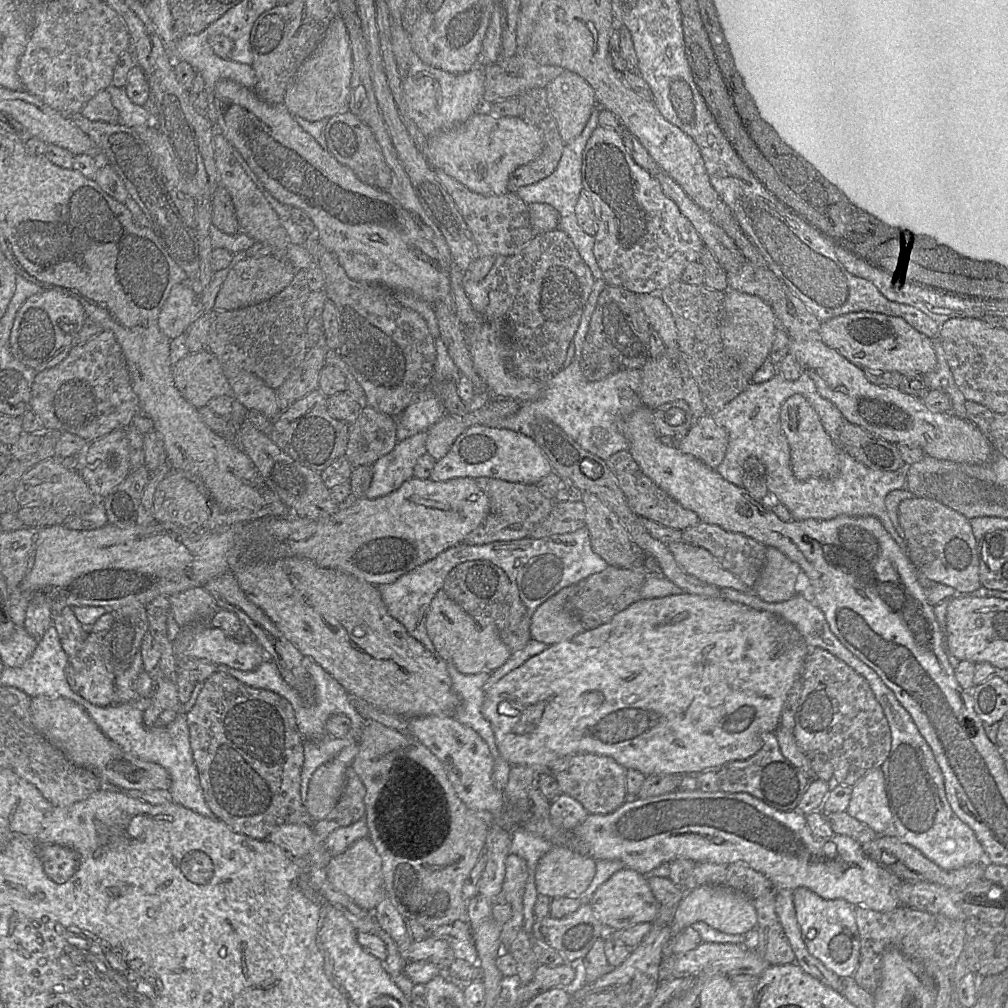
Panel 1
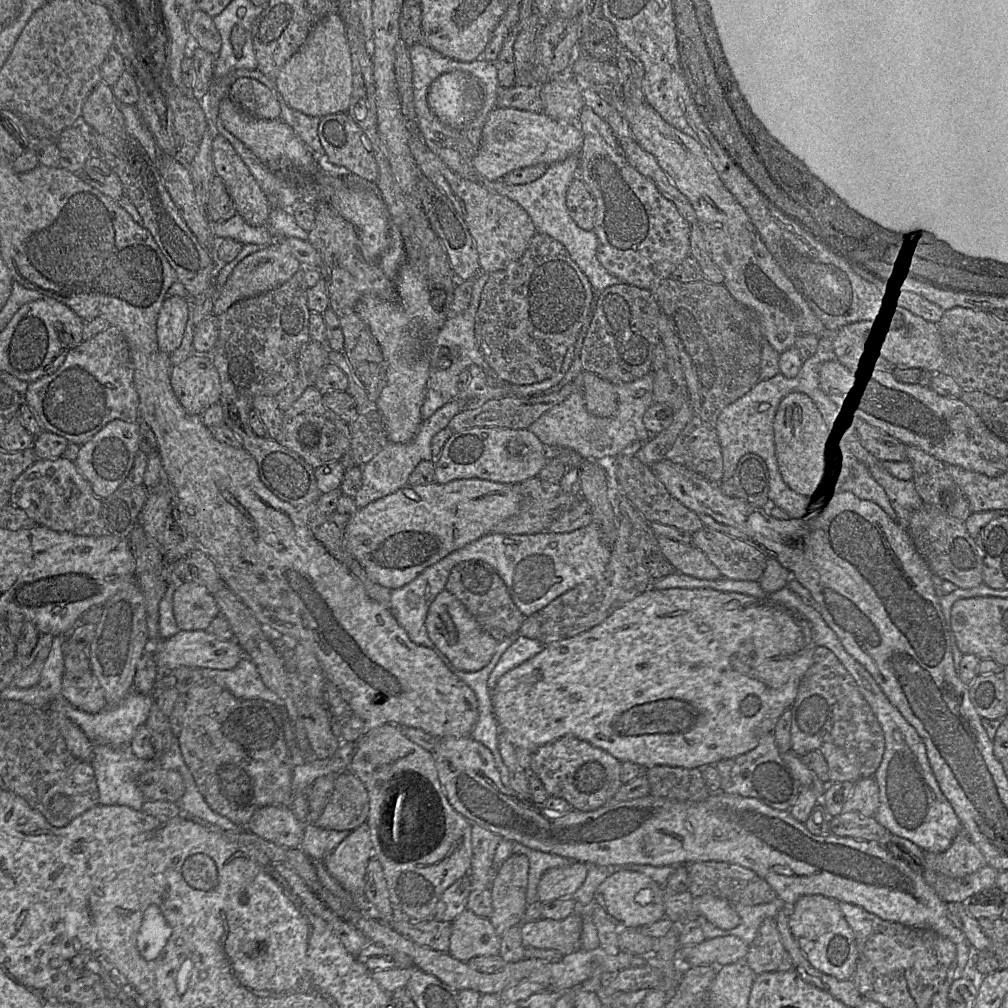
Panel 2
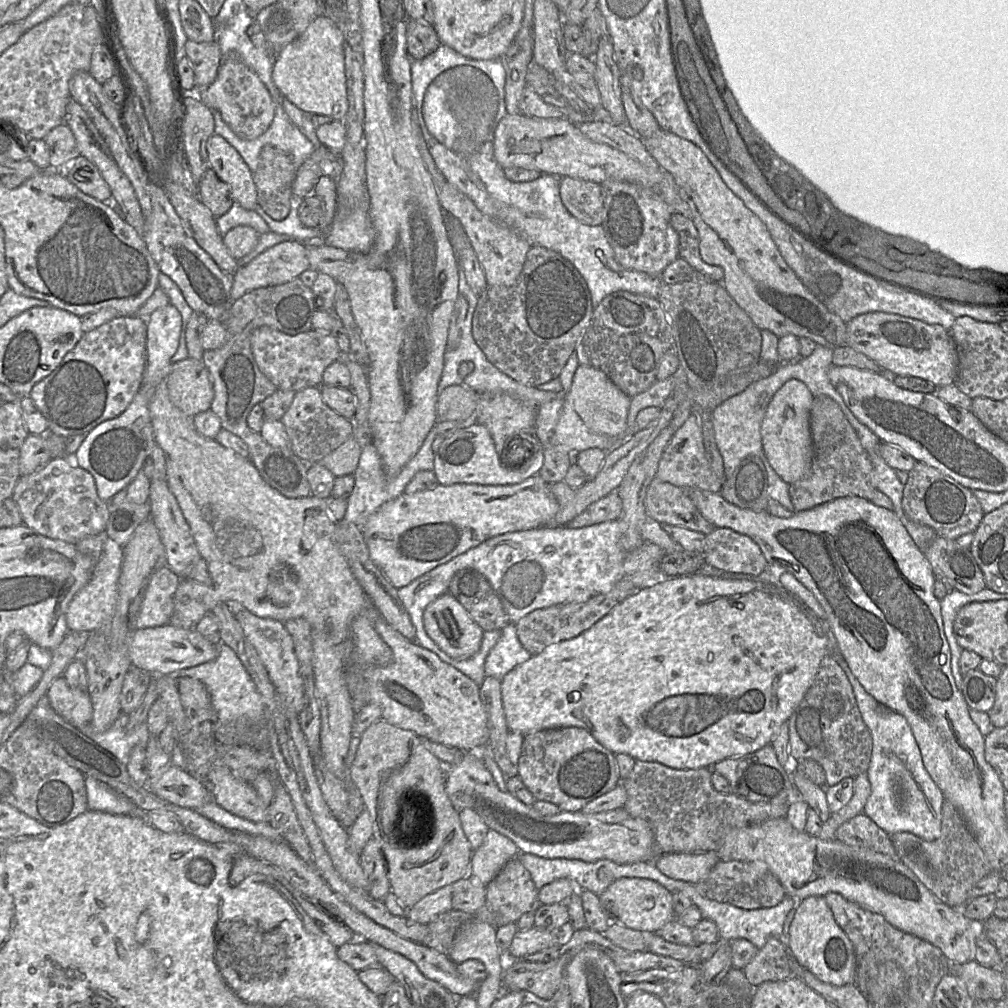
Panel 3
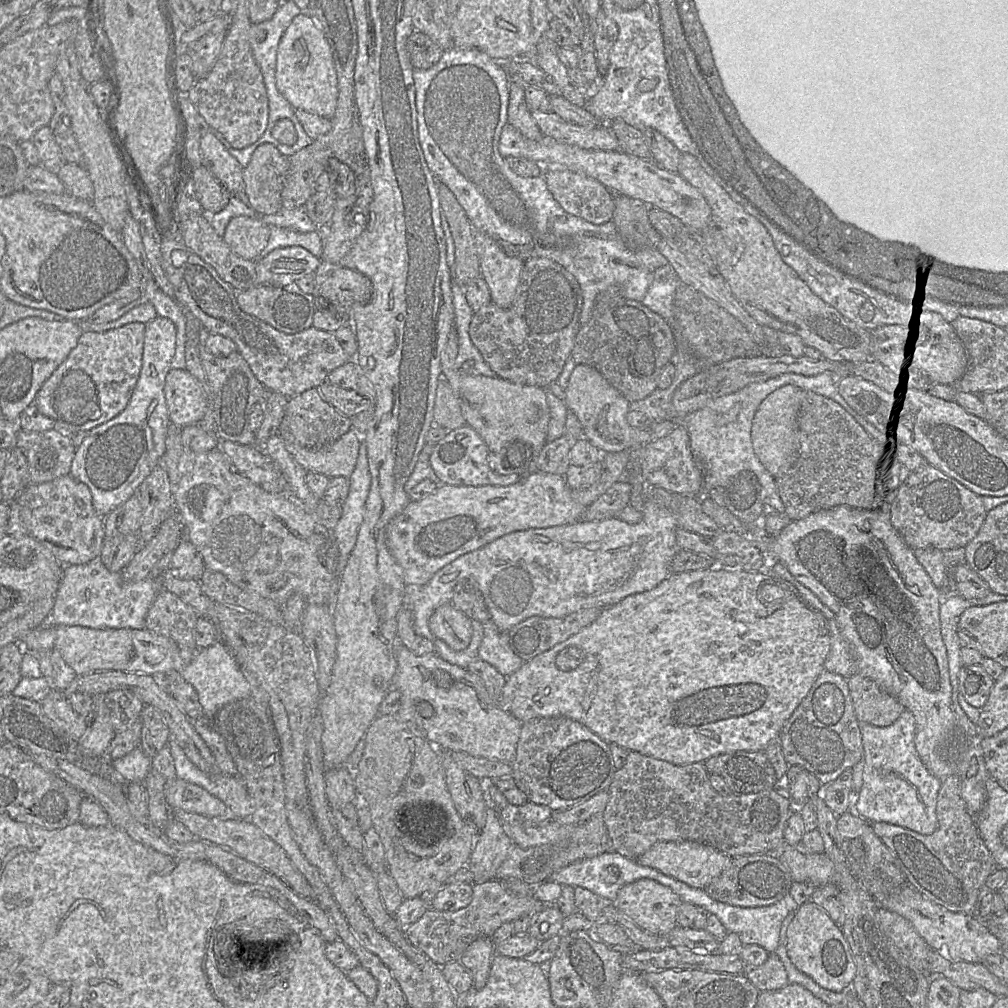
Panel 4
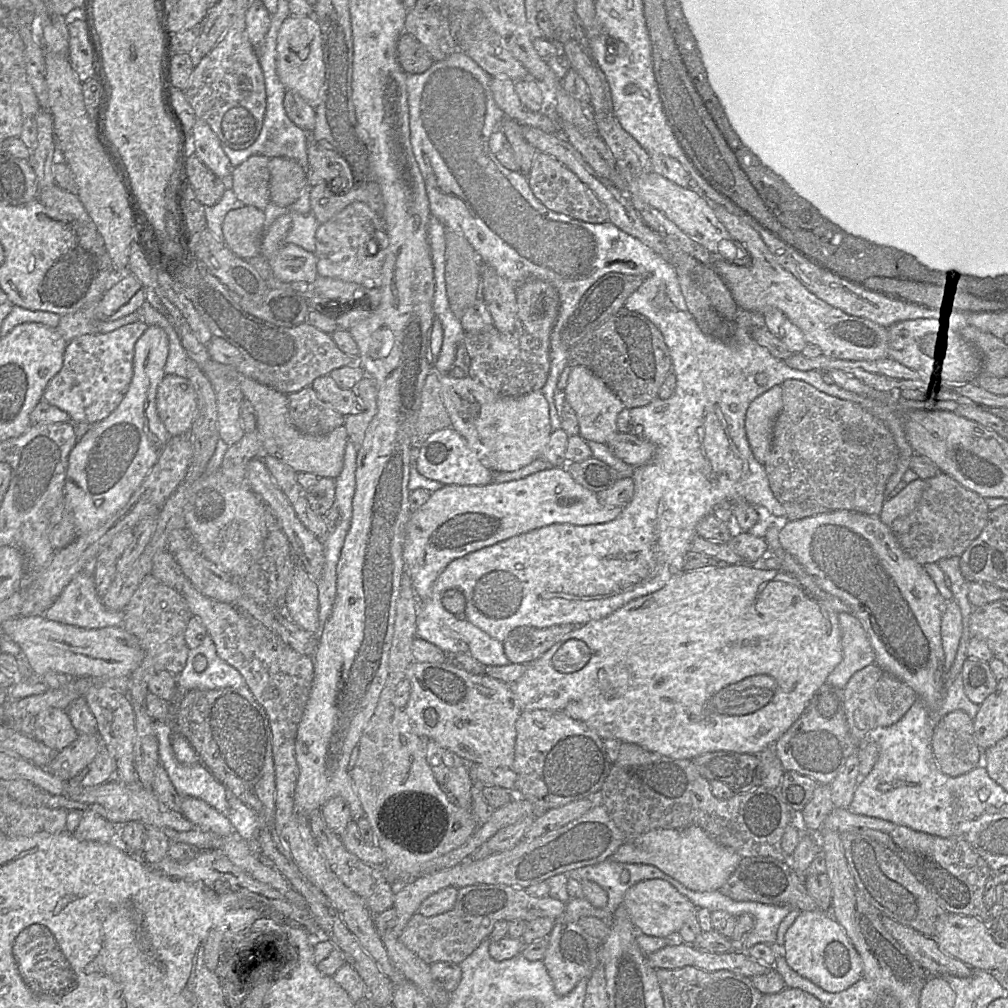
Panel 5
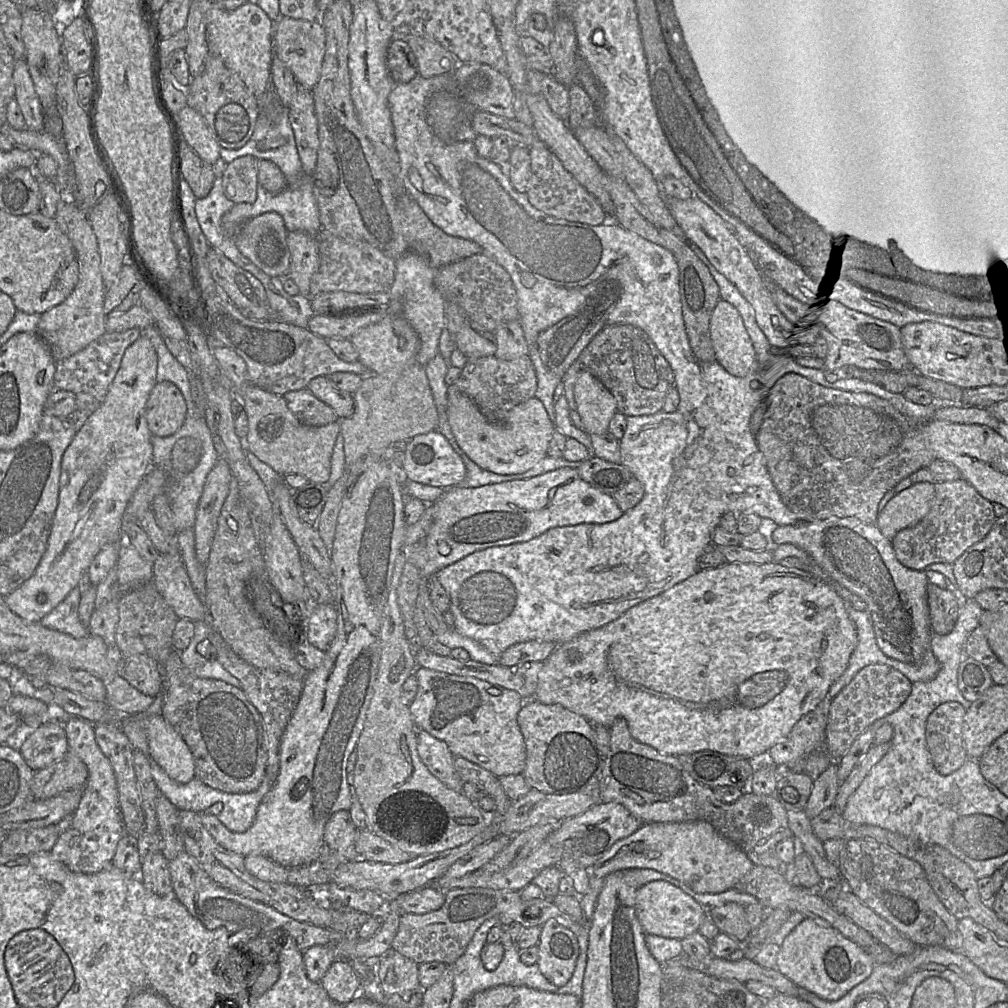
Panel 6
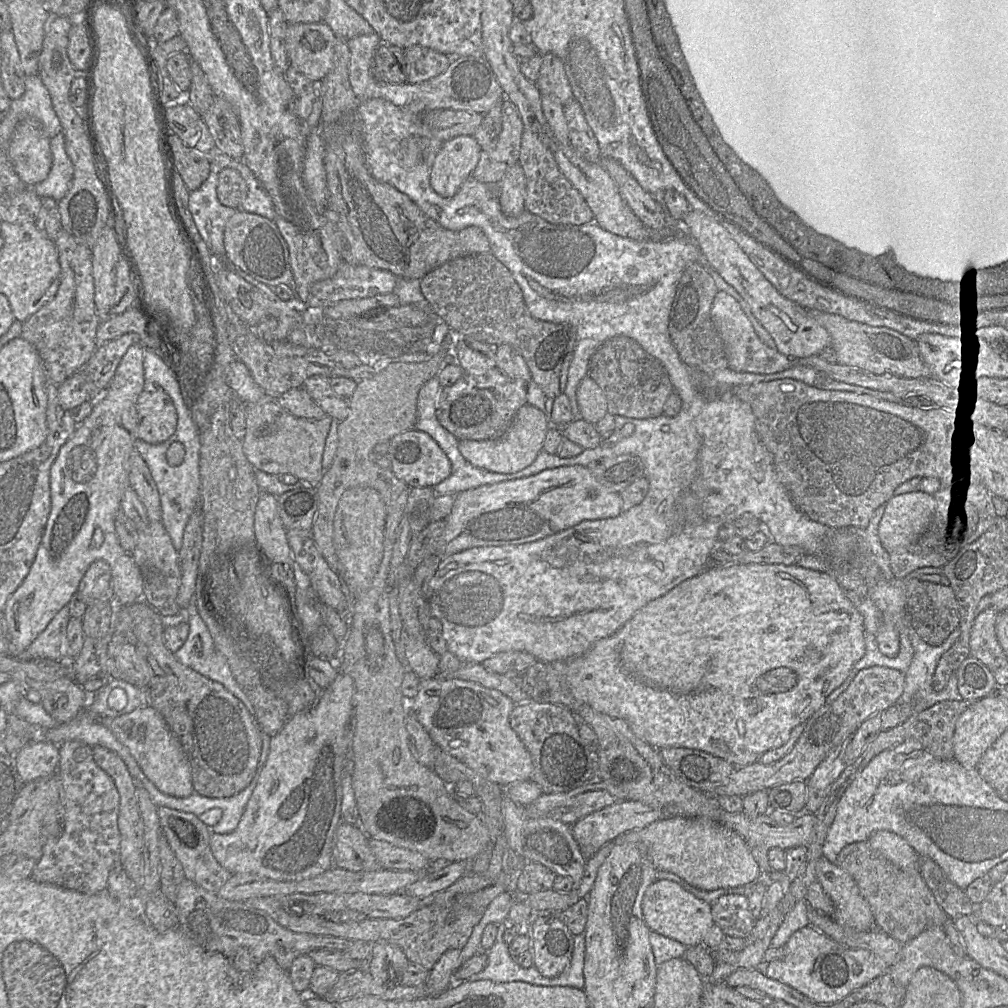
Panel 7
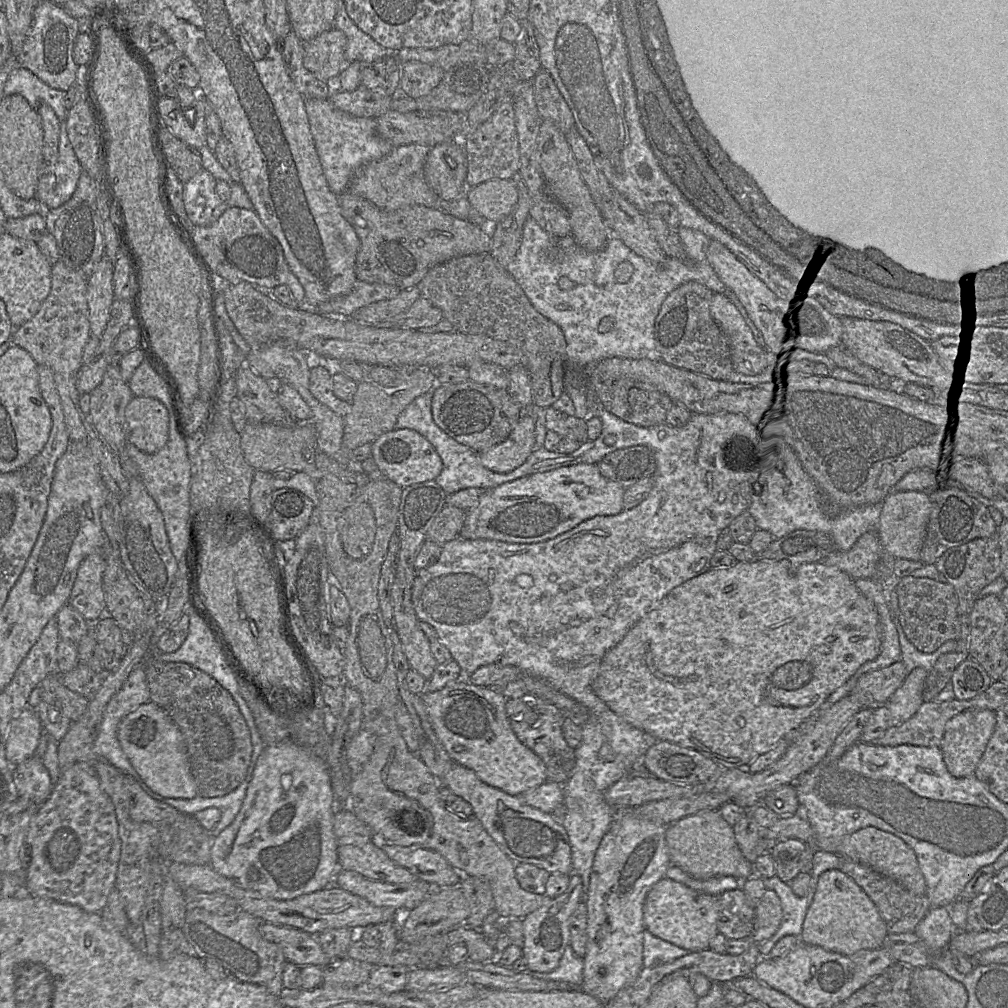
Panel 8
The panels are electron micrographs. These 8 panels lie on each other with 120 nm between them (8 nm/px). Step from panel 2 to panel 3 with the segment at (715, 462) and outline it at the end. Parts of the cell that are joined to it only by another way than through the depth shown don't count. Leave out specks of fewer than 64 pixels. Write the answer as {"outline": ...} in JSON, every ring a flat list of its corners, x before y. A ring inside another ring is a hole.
{"outline":[[691,414,673,434,661,456,655,477,686,490,697,488,720,493,724,481,719,479,710,467,706,457,702,430,695,415]]}

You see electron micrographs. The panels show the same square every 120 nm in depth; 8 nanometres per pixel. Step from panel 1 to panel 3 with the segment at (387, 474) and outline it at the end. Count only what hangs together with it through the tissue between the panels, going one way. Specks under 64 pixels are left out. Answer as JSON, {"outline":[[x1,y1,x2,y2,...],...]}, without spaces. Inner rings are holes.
{"outline":[[434,426,429,431,415,456,394,477,386,475,382,460,374,445,370,444,362,448,357,468,353,473,354,487,351,494,347,498,347,509,343,520,362,527,368,517,380,506,382,506,385,502,393,500,403,494,407,484,417,472,421,470,433,470,434,453,432,452,431,446,436,437,437,433]]}

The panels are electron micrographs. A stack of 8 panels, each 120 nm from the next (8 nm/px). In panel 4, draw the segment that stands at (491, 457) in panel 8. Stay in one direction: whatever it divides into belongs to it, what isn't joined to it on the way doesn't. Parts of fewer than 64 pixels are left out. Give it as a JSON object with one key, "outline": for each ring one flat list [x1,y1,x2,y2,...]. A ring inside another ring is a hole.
{"outline":[[452,329,441,357,442,378,448,381,458,398,466,424,483,438,490,452,501,457,505,462,504,469,510,467,517,456,522,456,524,460,533,459,532,455,538,456,547,443,551,419,546,389,499,377,460,374,460,369,455,369,457,354,458,334],[514,441,521,441,524,445,511,445]]}

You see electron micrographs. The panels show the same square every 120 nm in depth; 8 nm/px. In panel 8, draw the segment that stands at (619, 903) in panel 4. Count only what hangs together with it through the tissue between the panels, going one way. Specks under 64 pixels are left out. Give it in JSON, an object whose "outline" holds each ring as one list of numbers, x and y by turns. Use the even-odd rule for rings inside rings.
{"outline":[[666,876,648,891,643,904,643,920,654,936,690,952,709,948,711,939,719,933,717,928,718,896,691,889]]}

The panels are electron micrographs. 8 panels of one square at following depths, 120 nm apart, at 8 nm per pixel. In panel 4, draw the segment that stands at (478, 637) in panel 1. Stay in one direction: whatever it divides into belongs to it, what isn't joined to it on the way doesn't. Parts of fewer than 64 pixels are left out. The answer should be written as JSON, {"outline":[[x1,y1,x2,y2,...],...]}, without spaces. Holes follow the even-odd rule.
{"outline":[[444,604,433,612,429,628,435,637,443,640,453,650,464,650,471,642,471,619,452,604]]}

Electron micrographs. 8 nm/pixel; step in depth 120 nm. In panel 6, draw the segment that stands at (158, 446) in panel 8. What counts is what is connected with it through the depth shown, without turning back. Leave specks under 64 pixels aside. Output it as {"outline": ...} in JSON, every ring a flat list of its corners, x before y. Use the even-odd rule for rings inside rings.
{"outline":[[169,381,157,382,145,405,145,418,152,436,173,435,183,424,187,406,178,387]]}

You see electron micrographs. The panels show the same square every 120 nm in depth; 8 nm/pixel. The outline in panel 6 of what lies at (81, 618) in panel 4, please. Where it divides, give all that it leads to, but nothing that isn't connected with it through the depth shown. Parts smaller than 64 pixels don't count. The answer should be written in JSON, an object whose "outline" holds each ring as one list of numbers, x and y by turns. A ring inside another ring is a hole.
{"outline":[[79,586,74,587,52,611,41,619,40,623,75,638,88,635,88,627,82,624,78,616,81,595]]}

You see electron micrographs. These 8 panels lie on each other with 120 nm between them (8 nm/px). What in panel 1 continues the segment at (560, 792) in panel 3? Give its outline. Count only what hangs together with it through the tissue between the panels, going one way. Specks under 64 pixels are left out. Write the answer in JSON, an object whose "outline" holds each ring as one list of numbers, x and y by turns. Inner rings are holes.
{"outline":[[577,753,550,762,547,768,556,780,560,792,580,802,589,814,610,813,627,800,625,788,627,769,609,756]]}

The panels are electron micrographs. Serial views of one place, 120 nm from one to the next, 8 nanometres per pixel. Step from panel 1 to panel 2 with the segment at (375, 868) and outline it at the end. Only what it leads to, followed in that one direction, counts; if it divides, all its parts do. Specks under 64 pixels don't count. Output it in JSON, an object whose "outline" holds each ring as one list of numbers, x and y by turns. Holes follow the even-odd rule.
{"outline":[[367,822,361,824,340,842,324,859,328,873,343,889,355,896,365,896,365,875,373,847]]}

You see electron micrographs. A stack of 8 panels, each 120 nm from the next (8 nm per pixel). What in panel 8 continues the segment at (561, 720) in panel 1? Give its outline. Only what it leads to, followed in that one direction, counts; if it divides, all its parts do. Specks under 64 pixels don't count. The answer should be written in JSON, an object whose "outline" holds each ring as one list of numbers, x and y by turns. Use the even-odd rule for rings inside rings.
{"outline":[[788,560,736,561,728,567,711,567,672,589,606,653,592,689,616,715,657,740,694,749,717,763,721,769,747,769,756,757,773,749,781,739,794,733,811,715,827,705,828,697,844,685,862,664,874,660,880,649,877,610,859,592,855,580,843,571,821,562,792,564]]}

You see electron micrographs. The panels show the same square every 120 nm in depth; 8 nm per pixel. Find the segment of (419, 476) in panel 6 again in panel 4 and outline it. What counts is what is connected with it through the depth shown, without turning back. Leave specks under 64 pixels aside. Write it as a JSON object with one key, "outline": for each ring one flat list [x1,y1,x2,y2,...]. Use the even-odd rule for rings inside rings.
{"outline":[[465,425,448,434,434,445,430,465,443,484,454,486,509,486,520,482,526,474,498,474,489,464,490,450,483,438,470,426]]}

